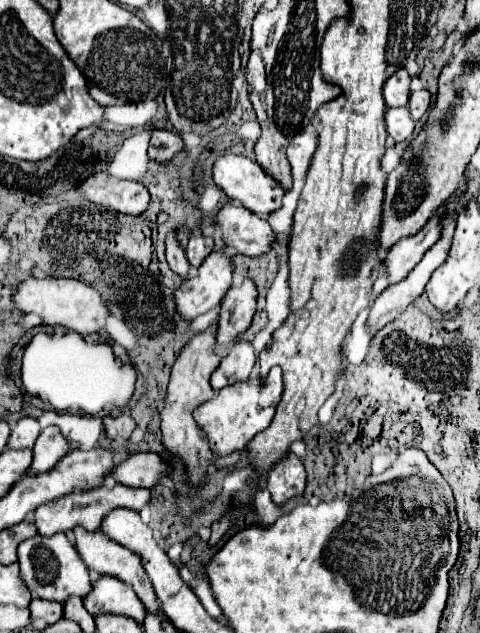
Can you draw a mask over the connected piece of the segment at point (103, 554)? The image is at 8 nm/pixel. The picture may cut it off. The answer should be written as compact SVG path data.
M77 526L77 528L73 528L73 534L75 534L75 548L77 548L79 556L85 560L85 564L87 564L91 570L95 570L97 574L117 576L119 580L131 584L131 586L135 588L137 596L143 600L143 604L145 604L147 610L151 610L151 612L161 612L161 610L157 608L157 602L155 602L155 592L153 592L153 588L151 588L151 580L149 580L145 568L141 566L139 556L135 556L135 554L129 552L127 548L119 546L117 542L113 542L111 538L107 538L103 532L89 532L89 530Z

